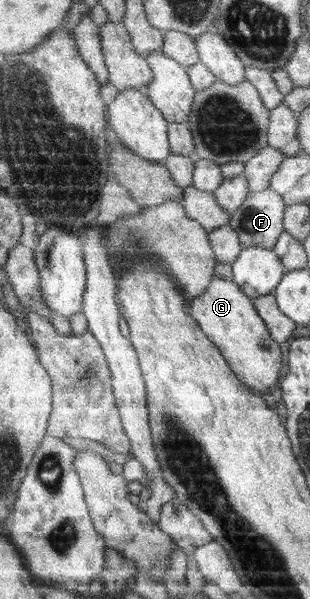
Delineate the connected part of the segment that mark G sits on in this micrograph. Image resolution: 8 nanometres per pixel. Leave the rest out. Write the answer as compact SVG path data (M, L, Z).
M215 277L209 285L207 292L192 299L191 315L201 325L204 333L221 350L222 355L227 359L234 373L255 394L275 393L272 385L280 383L280 371L284 367L282 361L282 349L269 332L253 298L246 295L245 290L239 286L234 279L229 281Z

